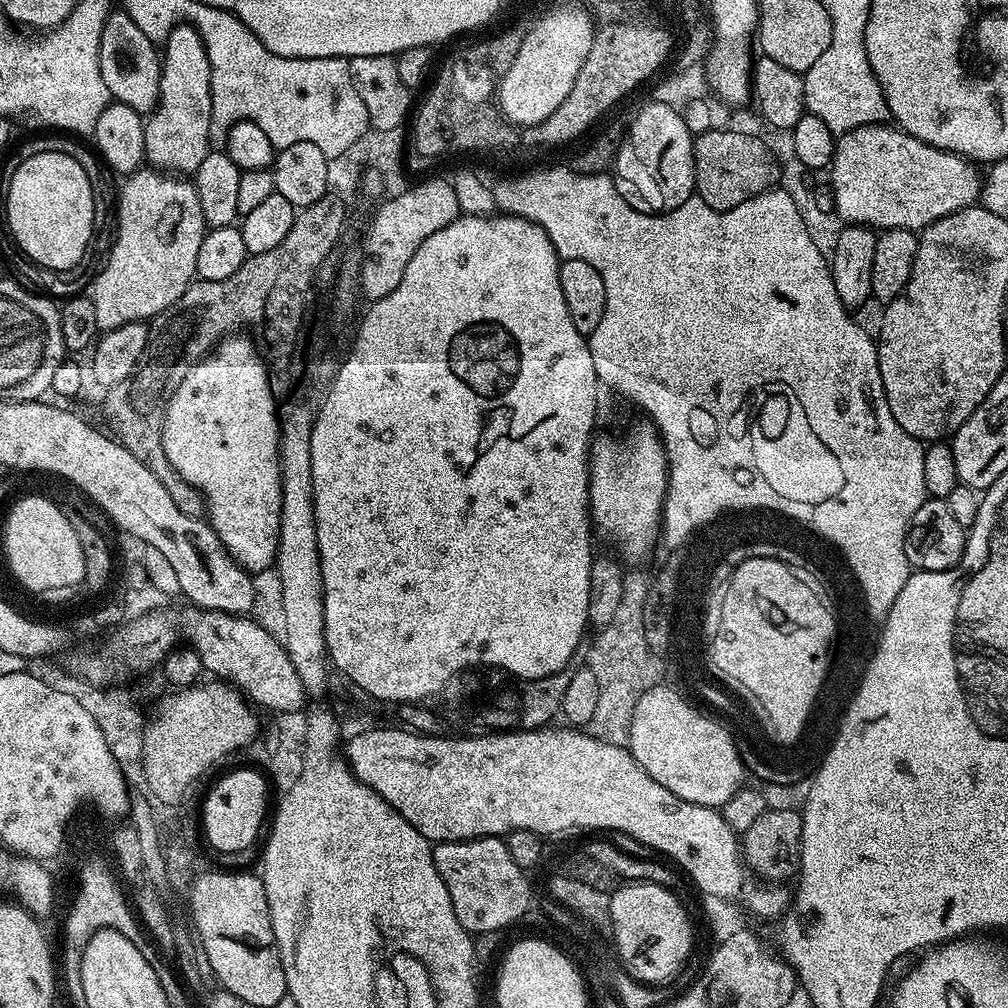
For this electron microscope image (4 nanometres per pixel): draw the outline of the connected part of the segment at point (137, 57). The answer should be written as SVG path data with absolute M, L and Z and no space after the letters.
M109 11L108 21L102 26L102 38L100 39L100 73L102 74L102 82L106 82L108 95L115 103L125 104L130 106L130 110L147 114L155 110L156 103L160 97L160 69L155 63L148 64L147 54L140 52L140 44L144 46L149 43L146 34L142 34L142 30L138 30L136 21L128 17L127 11L119 11Z

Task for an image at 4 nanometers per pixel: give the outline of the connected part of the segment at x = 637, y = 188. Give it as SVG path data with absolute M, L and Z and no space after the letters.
M648 102L640 113L631 117L631 124L616 152L614 179L616 188L630 206L649 214L673 212L682 202L693 199L696 191L696 171L692 146L694 137L686 126L683 115L670 105Z

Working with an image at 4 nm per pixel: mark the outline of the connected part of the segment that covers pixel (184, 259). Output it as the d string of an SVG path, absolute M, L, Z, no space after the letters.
M142 166L123 181L118 188L120 225L116 228L116 245L104 264L104 269L92 280L90 295L95 302L94 314L98 314L100 332L114 330L118 326L151 321L157 312L165 312L178 298L182 298L196 276L198 249L206 225L202 218L202 205L198 202L196 185L191 179Z

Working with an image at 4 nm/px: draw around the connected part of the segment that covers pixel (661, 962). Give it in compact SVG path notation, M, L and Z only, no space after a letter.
M624 882L611 894L608 904L612 915L612 938L614 952L620 955L623 971L629 972L635 980L649 986L664 986L671 976L680 972L680 967L688 960L692 952L692 920L686 909L680 905L677 893L670 888L663 888L661 884L647 882Z

